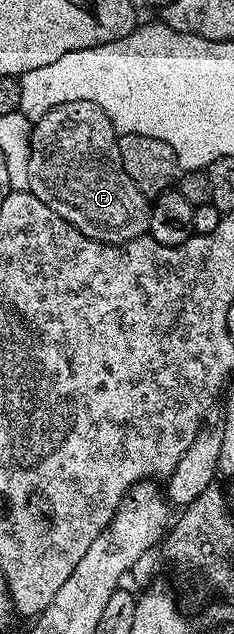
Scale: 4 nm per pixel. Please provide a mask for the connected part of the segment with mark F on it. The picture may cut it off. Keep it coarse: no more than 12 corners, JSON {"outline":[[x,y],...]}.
{"outline":[[102,107],[32,125],[29,192],[80,234],[149,233]]}

